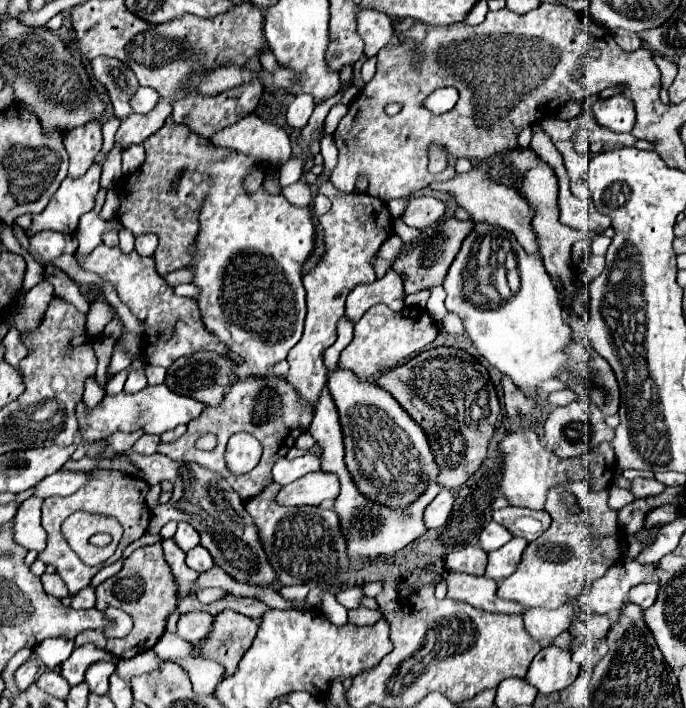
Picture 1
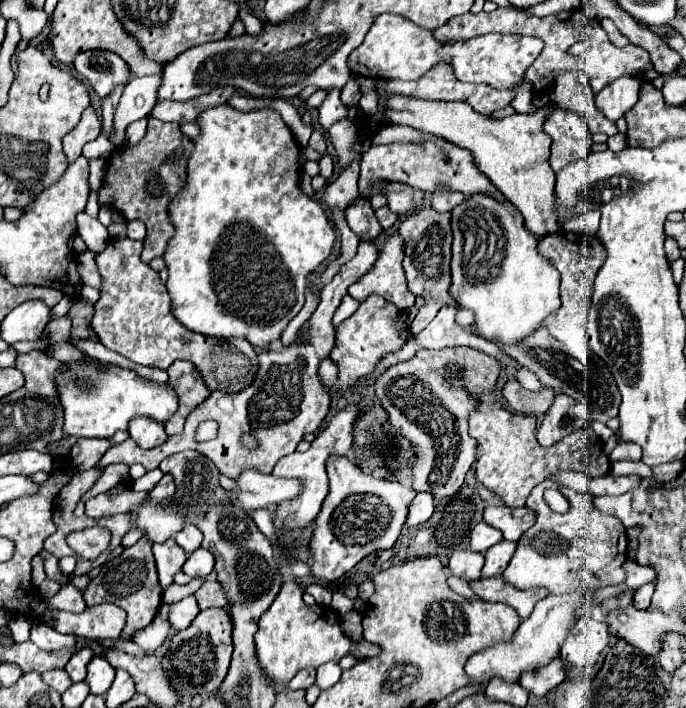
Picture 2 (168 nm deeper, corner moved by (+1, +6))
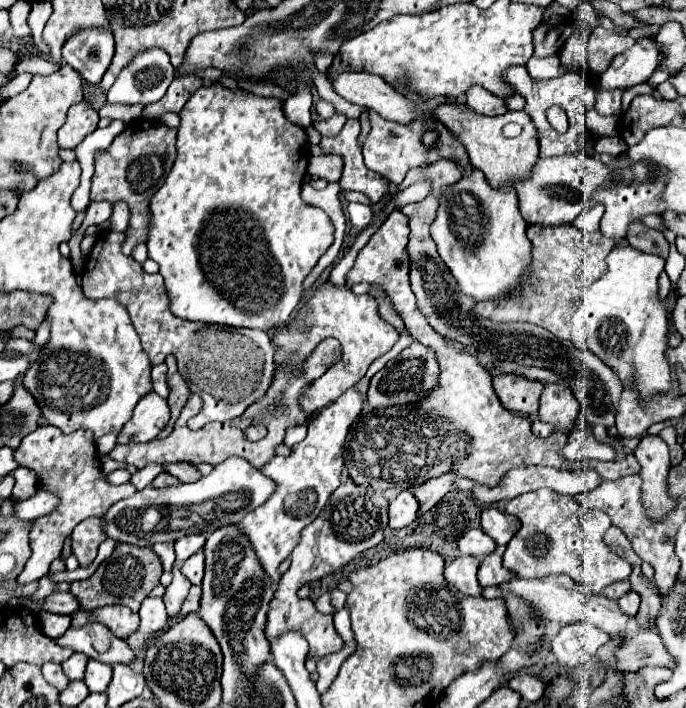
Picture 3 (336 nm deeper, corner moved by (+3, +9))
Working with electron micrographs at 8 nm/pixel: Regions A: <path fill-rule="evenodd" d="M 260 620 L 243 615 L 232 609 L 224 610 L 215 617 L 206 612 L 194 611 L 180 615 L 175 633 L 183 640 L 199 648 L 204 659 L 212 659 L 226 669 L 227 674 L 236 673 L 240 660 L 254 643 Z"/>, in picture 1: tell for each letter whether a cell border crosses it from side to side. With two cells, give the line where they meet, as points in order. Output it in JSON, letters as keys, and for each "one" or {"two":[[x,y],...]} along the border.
{"A":{"two":[[214,617],[209,633],[201,641],[199,648]]}}

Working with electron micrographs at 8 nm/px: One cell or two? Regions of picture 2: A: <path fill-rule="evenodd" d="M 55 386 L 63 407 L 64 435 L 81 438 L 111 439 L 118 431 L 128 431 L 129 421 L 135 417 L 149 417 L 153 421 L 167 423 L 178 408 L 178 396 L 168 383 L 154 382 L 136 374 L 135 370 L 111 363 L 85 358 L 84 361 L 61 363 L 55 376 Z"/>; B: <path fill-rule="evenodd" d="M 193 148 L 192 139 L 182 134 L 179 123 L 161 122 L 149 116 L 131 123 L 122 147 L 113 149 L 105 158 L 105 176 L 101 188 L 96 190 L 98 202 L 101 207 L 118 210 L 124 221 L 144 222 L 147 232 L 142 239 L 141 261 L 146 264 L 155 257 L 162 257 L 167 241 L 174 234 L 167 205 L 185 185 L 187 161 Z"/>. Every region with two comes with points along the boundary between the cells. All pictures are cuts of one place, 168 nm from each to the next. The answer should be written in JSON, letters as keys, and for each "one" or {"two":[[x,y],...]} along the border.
{"A":"one","B":{"two":[[148,117],[145,131],[140,140],[136,143],[127,143],[122,146]]}}

